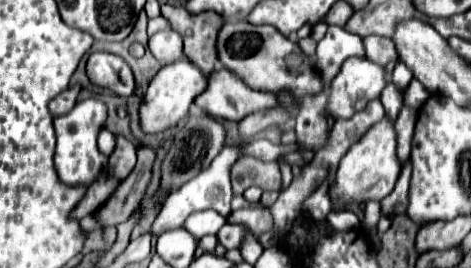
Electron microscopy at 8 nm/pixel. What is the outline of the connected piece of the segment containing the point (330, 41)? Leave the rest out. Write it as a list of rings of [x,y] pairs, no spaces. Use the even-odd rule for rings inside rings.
[[[330,25],[326,37],[316,47],[316,61],[314,61],[314,67],[318,67],[322,83],[326,83],[326,89],[340,71],[342,63],[354,55],[364,57],[362,37],[348,33],[344,27]]]

